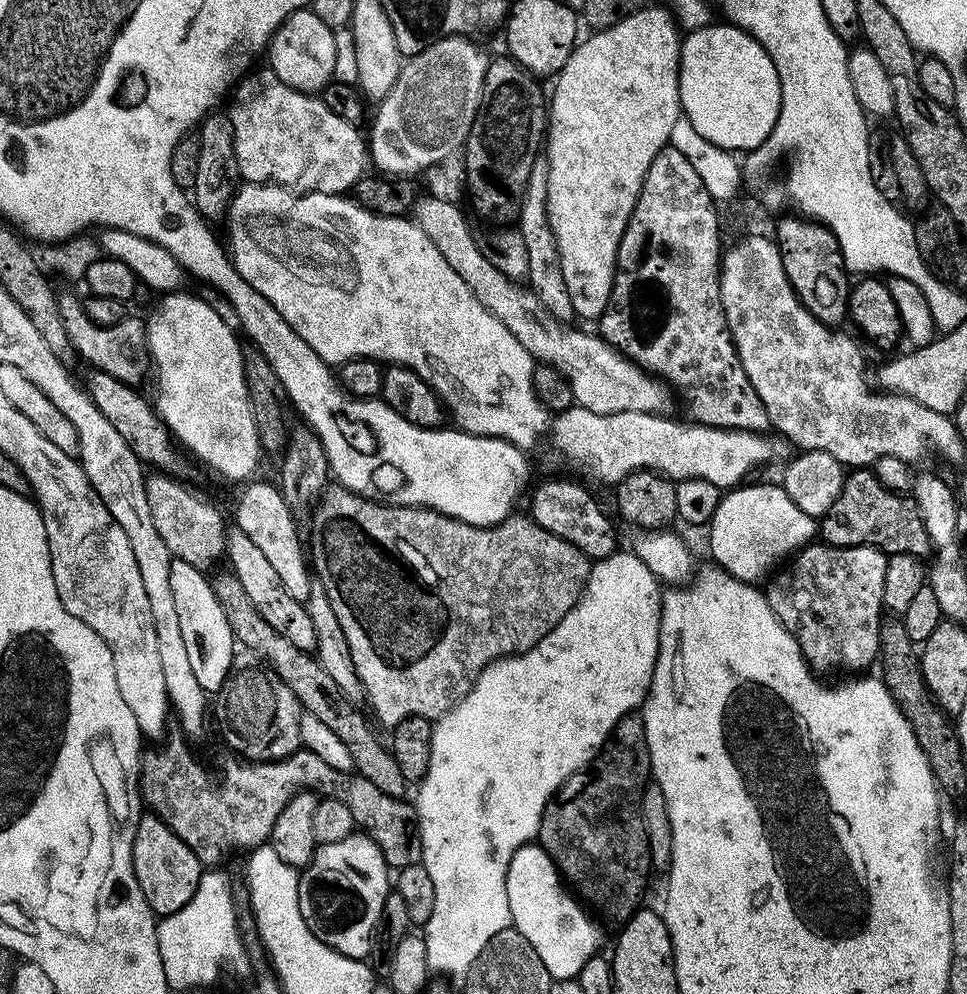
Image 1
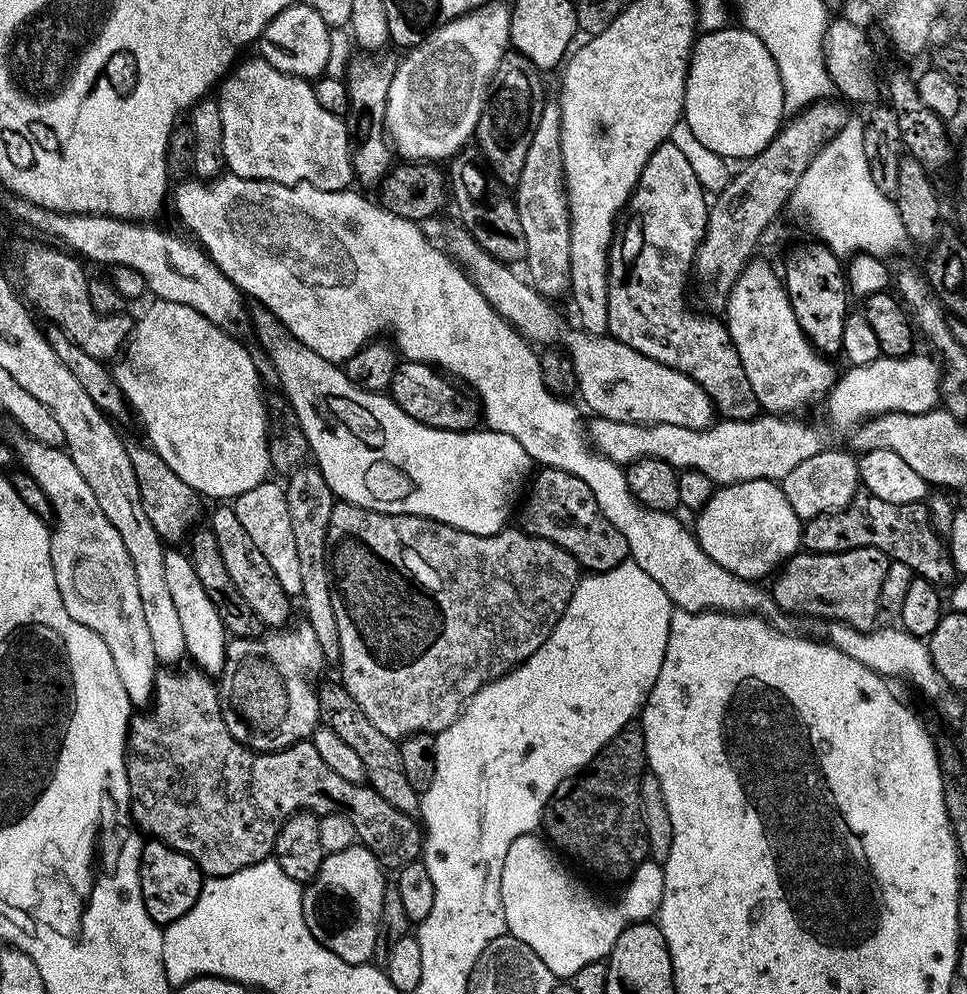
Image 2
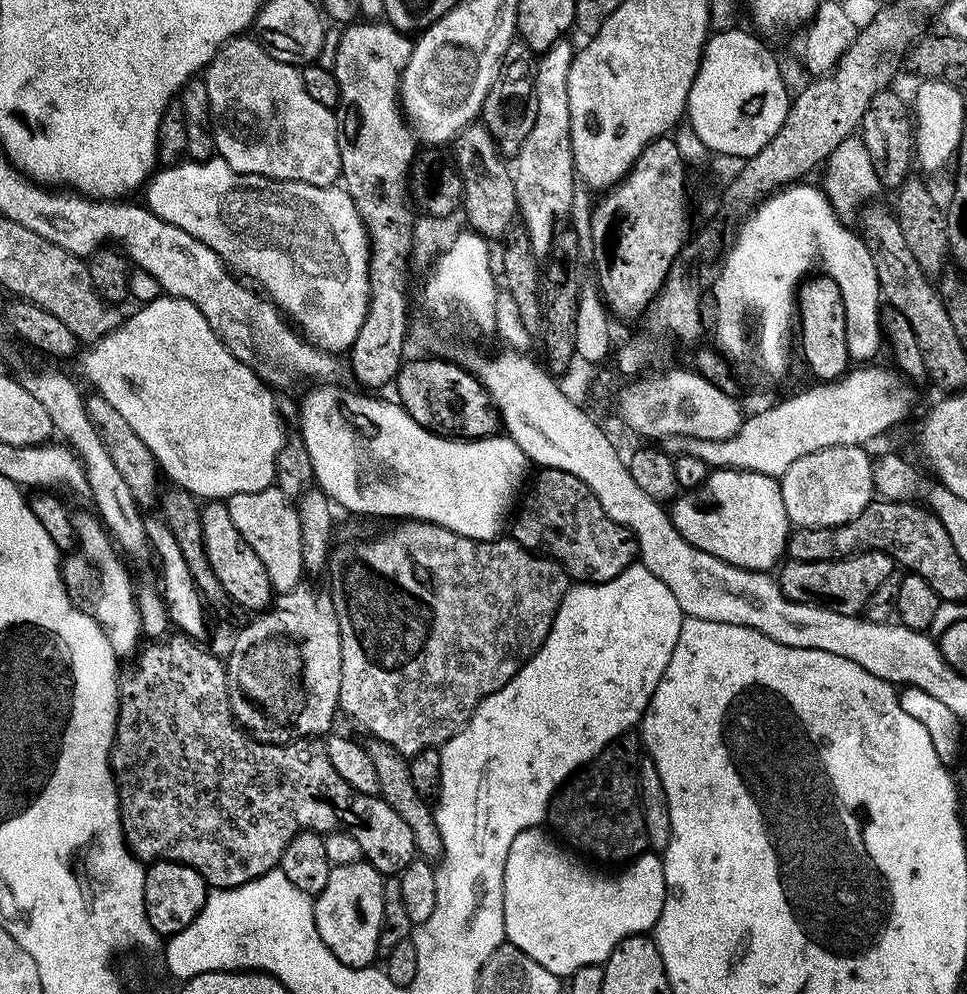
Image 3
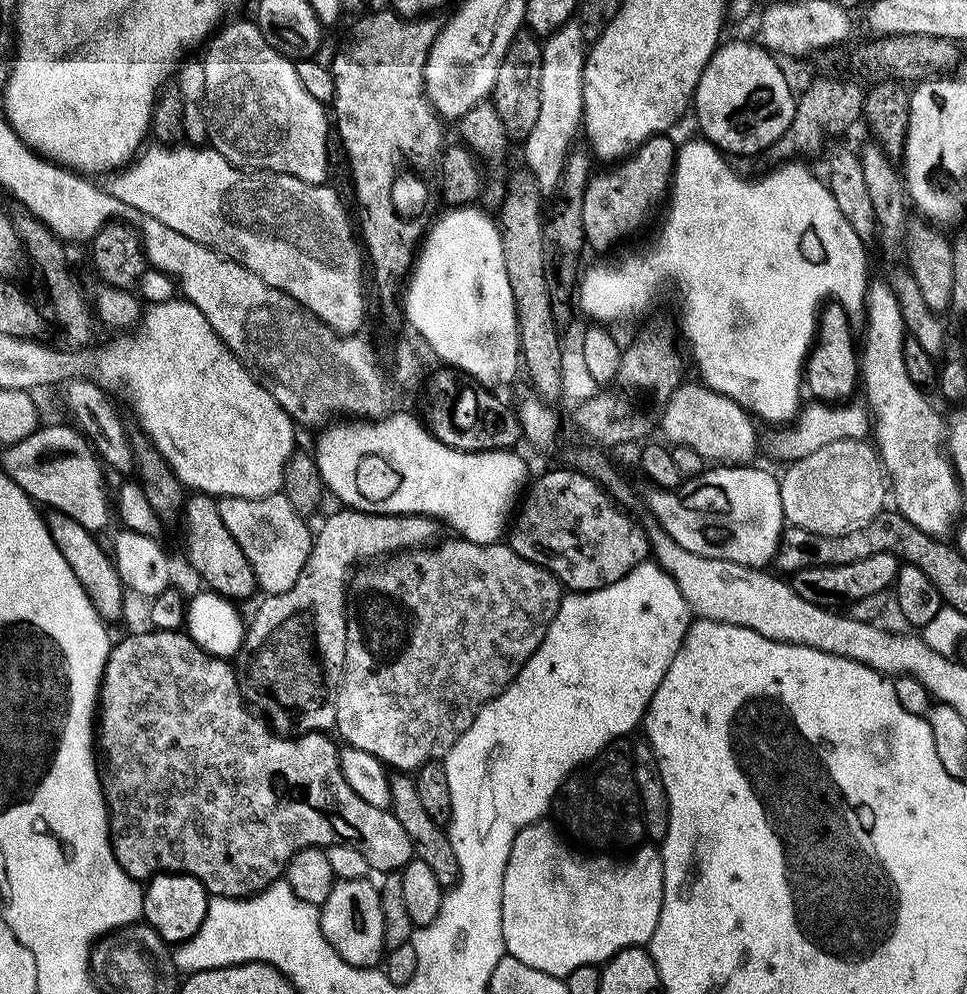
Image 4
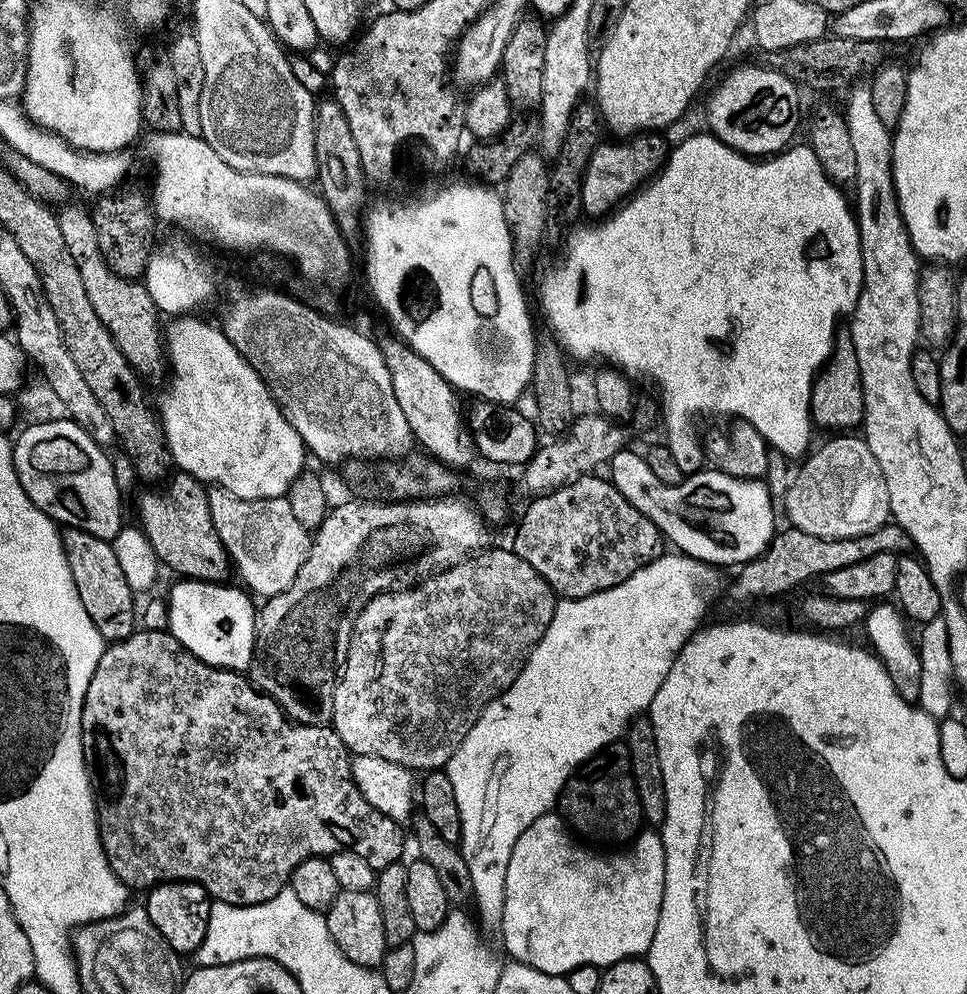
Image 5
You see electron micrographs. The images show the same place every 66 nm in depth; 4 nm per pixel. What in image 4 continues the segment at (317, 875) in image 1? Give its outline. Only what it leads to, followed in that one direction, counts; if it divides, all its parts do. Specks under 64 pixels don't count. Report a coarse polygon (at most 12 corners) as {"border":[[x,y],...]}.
{"border":[[337,880],[319,905],[326,942],[347,964],[386,955],[380,890]]}

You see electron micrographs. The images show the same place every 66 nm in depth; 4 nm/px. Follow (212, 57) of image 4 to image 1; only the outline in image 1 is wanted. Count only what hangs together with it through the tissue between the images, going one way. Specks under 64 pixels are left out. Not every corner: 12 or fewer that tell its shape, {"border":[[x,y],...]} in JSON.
{"border":[[271,67],[231,93],[237,173],[297,193],[365,175],[360,128]]}

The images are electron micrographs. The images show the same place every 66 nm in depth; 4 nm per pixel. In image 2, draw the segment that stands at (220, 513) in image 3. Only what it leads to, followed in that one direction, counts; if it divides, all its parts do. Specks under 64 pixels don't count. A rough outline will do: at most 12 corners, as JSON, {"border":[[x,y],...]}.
{"border":[[235,507],[210,527],[234,586],[261,625],[289,623],[293,601]]}

